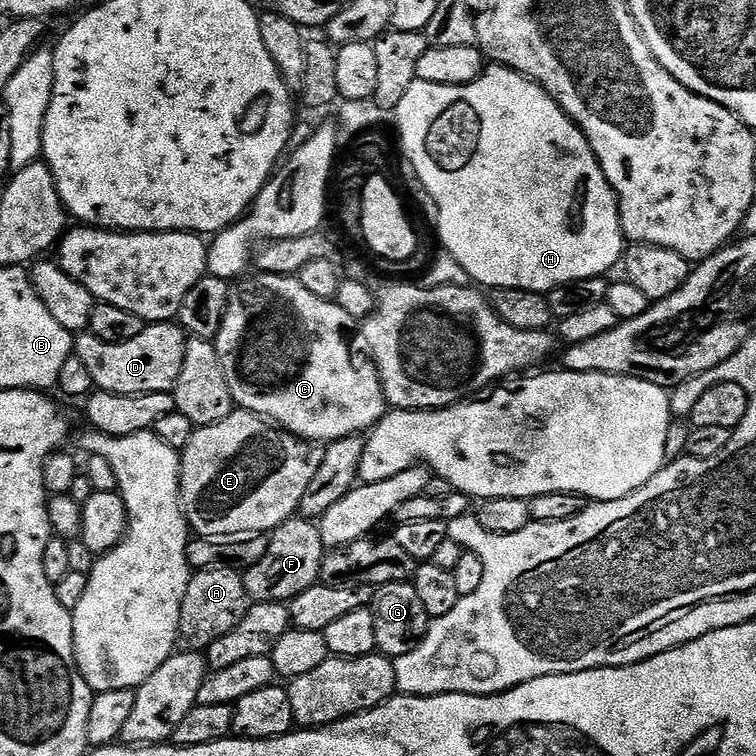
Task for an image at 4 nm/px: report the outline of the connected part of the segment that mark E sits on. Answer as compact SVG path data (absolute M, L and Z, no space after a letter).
M234 410L226 418L222 418L222 422L197 428L184 451L180 453L180 502L184 506L184 516L188 519L189 529L200 538L239 538L245 534L271 533L273 528L297 515L302 494L306 494L306 486L310 486L314 474L318 474L318 466L322 466L323 457L324 448L319 443L301 440L300 437L293 436L291 432L286 432L279 426L273 426L264 417L256 416L252 412Z

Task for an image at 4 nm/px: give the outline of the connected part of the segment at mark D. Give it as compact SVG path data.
M165 322L163 324L148 324L138 334L138 338L133 338L130 342L121 344L107 344L98 338L94 338L92 333L81 332L74 340L74 354L82 358L82 363L86 370L90 370L90 378L93 385L99 391L113 392L123 396L137 396L138 394L154 394L155 392L171 392L178 382L178 374L182 374L182 358L186 356L186 346L189 337L183 328L176 322Z

